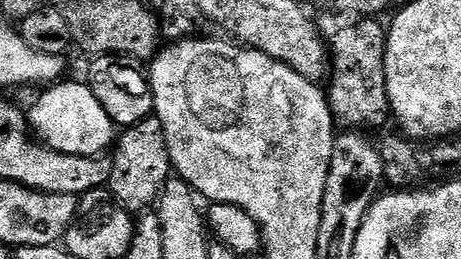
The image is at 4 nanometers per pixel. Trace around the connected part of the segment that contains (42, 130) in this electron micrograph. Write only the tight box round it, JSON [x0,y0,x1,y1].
[28,82,108,156]

